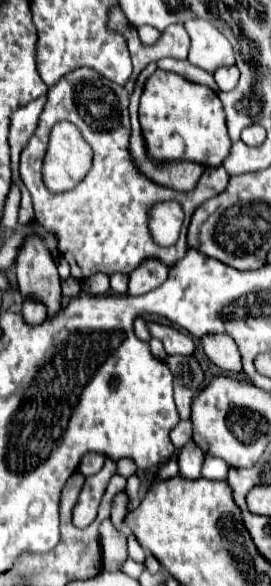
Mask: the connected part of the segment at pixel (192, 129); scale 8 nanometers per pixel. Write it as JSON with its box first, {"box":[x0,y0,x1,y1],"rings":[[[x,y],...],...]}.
{"box":[139,69,229,167],"rings":[[[157,69],[145,83],[139,103],[139,121],[149,155],[157,161],[189,159],[207,167],[219,167],[229,155],[225,111],[217,93],[209,87],[189,83],[181,75]]]}

